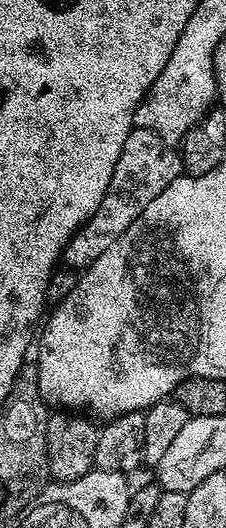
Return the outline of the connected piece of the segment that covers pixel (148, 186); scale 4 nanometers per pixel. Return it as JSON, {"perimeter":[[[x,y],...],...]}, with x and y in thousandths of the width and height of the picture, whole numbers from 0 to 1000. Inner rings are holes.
{"perimeter":[[[593,242],[575,258],[558,258],[558,273],[540,273],[540,295],[522,295],[522,311],[504,311],[504,333],[487,333],[487,356],[469,356],[469,371],[451,371],[451,386],[336,439],[336,447],[301,458],[274,483],[279,494],[305,506],[385,508],[558,432],[575,432],[584,415],[619,403],[619,396],[735,356],[774,337],[819,328],[814,301],[801,286],[774,275],[681,258],[681,250]]]}

